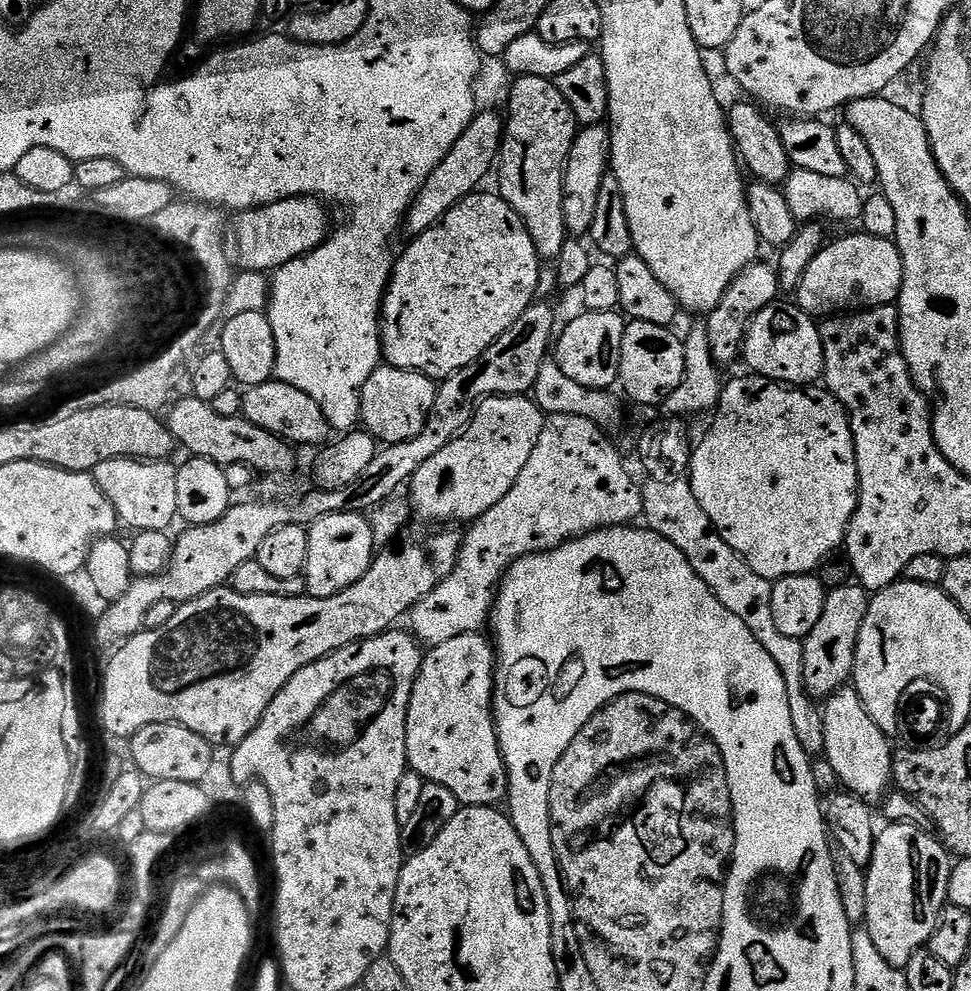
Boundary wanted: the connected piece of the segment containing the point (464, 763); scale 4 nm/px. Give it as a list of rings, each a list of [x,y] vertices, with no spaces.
[[[467,632],[458,638],[450,638],[450,642],[431,645],[423,653],[420,669],[414,682],[414,690],[410,694],[410,710],[406,714],[406,754],[408,755],[408,766],[411,771],[421,776],[425,782],[446,786],[446,790],[450,790],[450,794],[454,794],[454,798],[458,798],[461,805],[464,806],[496,806],[508,795],[508,771],[504,765],[504,755],[500,753],[500,743],[496,733],[496,718],[492,715],[492,693],[495,691],[496,658],[493,641],[487,635]]]

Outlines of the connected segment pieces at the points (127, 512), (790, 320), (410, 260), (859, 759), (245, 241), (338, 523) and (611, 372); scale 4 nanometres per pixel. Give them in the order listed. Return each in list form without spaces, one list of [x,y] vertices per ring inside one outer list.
[[[117,459],[102,462],[90,472],[95,478],[98,490],[106,494],[110,506],[114,506],[116,519],[121,525],[129,524],[136,532],[168,532],[172,523],[177,523],[178,517],[172,508],[172,500],[178,500],[177,465],[168,460],[133,460]]]
[[[777,302],[769,308],[764,308],[752,319],[747,334],[744,335],[743,363],[748,363],[753,373],[764,376],[767,380],[775,380],[777,384],[789,386],[812,386],[824,374],[824,347],[820,337],[820,324],[808,316],[795,303],[783,304]]]
[[[485,190],[477,191],[475,194],[468,196],[458,206],[454,206],[443,218],[436,223],[433,228],[426,230],[420,236],[411,241],[412,244],[404,253],[395,257],[392,266],[392,276],[388,279],[388,288],[384,291],[384,302],[380,309],[380,342],[382,345],[382,356],[385,361],[393,368],[410,370],[411,372],[421,372],[433,378],[447,378],[453,376],[458,370],[470,366],[487,350],[492,343],[506,330],[522,318],[522,314],[537,299],[536,291],[540,288],[540,267],[542,261],[530,234],[524,229],[522,218],[508,205],[498,194],[492,196]]]
[[[845,686],[838,689],[834,695],[827,697],[822,711],[826,730],[823,755],[828,758],[830,765],[834,766],[839,783],[859,800],[883,801],[893,783],[893,741],[880,729],[878,722],[870,718],[855,687]]]
[[[295,196],[289,200],[279,200],[273,204],[267,204],[261,208],[249,208],[247,212],[235,213],[232,224],[232,232],[236,235],[235,259],[239,267],[246,272],[271,273],[273,270],[289,264],[291,260],[297,260],[300,256],[307,256],[313,252],[318,245],[323,244],[330,235],[328,228],[329,209],[315,196]]]
[[[339,512],[316,521],[308,528],[310,550],[304,567],[307,595],[314,598],[330,598],[358,582],[368,573],[372,557],[378,549],[371,533],[367,515],[358,512]]]
[[[584,310],[581,313],[581,316],[574,317],[565,326],[561,336],[559,333],[554,344],[554,361],[567,377],[574,379],[582,386],[611,389],[620,379],[625,317],[619,311],[589,312]]]

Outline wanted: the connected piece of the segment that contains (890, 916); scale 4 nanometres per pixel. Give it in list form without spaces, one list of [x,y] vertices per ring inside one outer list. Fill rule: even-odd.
[[[885,823],[883,827],[877,831],[874,854],[866,869],[864,924],[882,958],[886,958],[890,966],[903,970],[910,958],[914,958],[914,954],[927,945],[928,939],[934,934],[936,923],[940,921],[941,912],[948,904],[948,883],[954,860],[931,831],[913,824]]]

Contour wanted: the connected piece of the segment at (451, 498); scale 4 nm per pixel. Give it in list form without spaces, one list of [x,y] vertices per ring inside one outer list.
[[[527,395],[490,396],[486,400],[481,400],[467,428],[446,446],[442,446],[442,450],[438,450],[438,454],[434,454],[434,458],[429,458],[427,462],[422,462],[422,466],[418,466],[418,470],[412,475],[410,481],[410,489],[412,488],[410,490],[411,511],[417,517],[420,515],[424,520],[440,520],[436,522],[451,522],[453,525],[460,524],[463,520],[468,520],[467,522],[479,520],[482,514],[486,514],[486,510],[498,506],[498,502],[502,502],[502,498],[506,498],[506,494],[510,494],[510,486],[514,486],[514,482],[518,482],[518,474],[522,474],[522,469],[526,467],[526,462],[530,462],[530,454],[534,454],[534,446],[538,446],[538,434],[542,434],[545,419],[546,415],[544,412]]]

